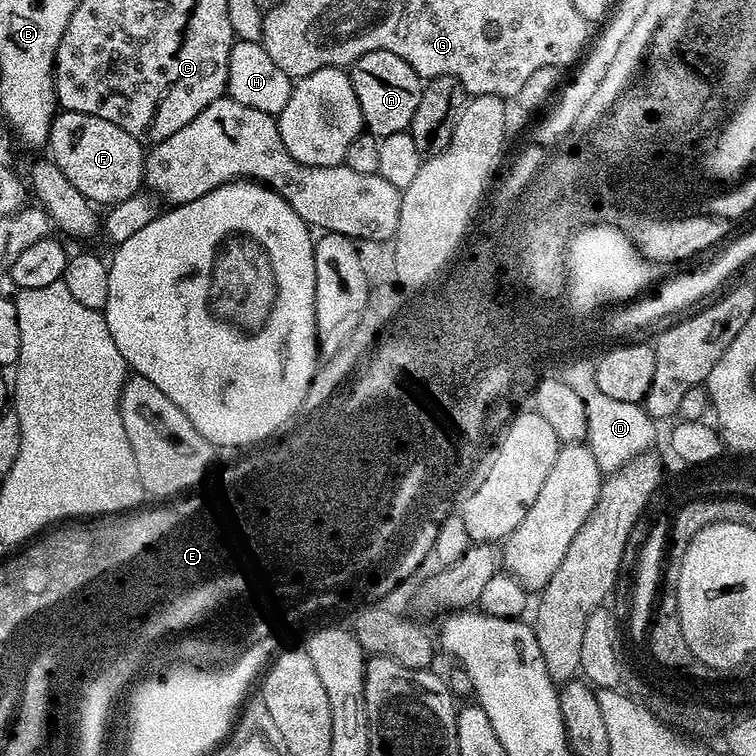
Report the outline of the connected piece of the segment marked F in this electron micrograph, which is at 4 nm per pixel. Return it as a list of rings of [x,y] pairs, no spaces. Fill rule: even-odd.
[[[61,111],[52,122],[52,129],[48,135],[48,144],[52,152],[51,159],[82,190],[82,194],[87,200],[92,201],[93,205],[111,206],[130,198],[135,192],[141,191],[144,184],[144,158],[145,149],[139,140],[136,140],[122,126],[114,126],[114,122],[106,122],[106,118],[94,118],[94,114],[78,114],[77,112]]]

